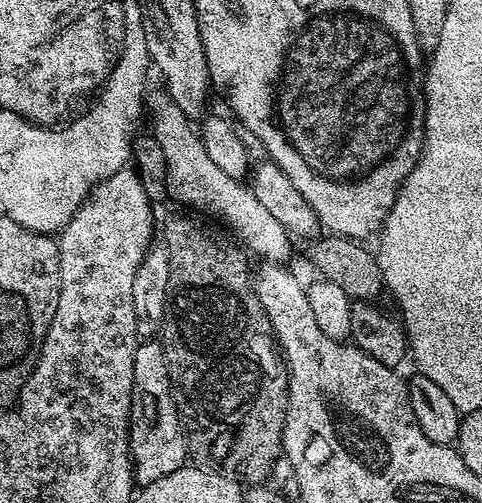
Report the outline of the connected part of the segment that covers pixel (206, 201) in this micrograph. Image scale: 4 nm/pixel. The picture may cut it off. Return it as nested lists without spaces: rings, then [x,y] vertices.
[[[159,91],[152,100],[151,98],[148,100],[147,107],[149,117],[151,113],[150,136],[157,139],[161,155],[165,155],[167,188],[170,196],[176,197],[183,205],[192,205],[195,209],[204,209],[205,212],[220,217],[232,229],[230,232],[252,254],[264,253],[267,256],[264,258],[272,262],[286,262],[293,241],[285,227],[269,215],[268,209],[257,199],[252,188],[244,184],[240,178],[225,175],[225,171],[221,171],[213,164],[213,159],[209,159],[208,153],[205,152],[205,143],[200,130],[188,120],[177,103],[173,102],[165,91]]]

